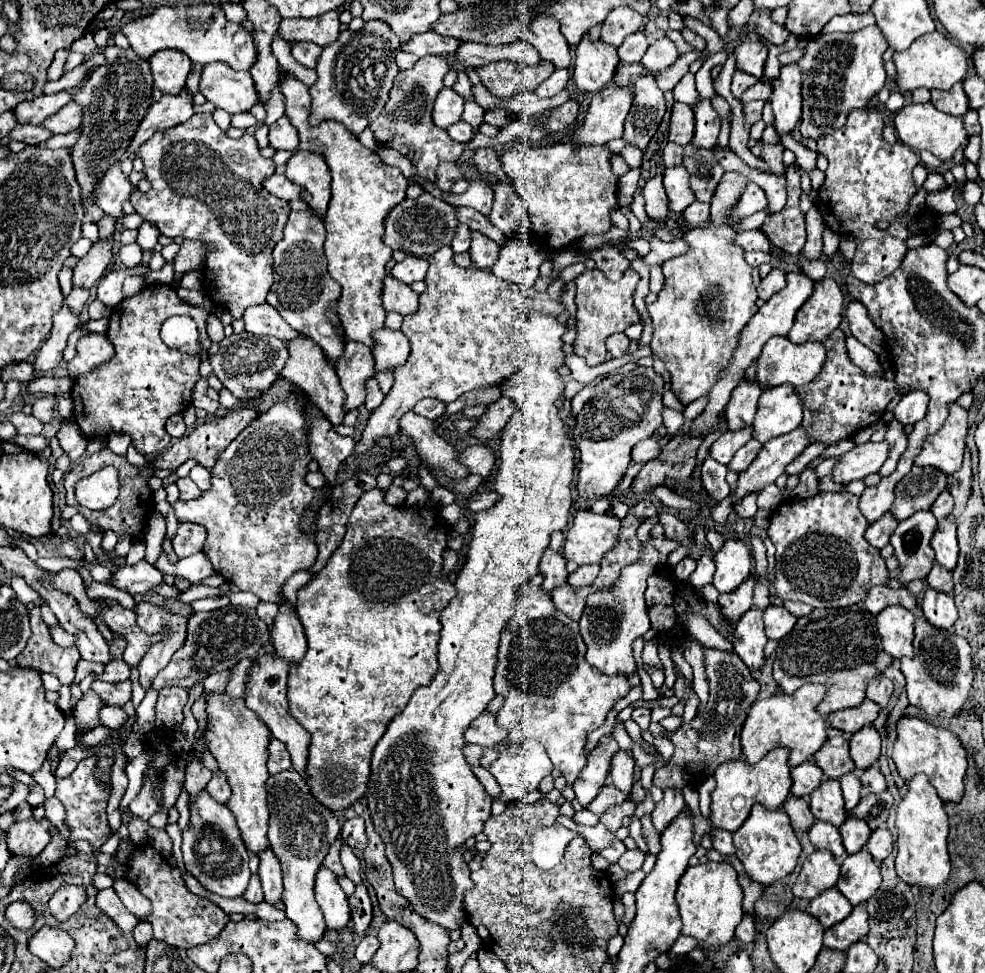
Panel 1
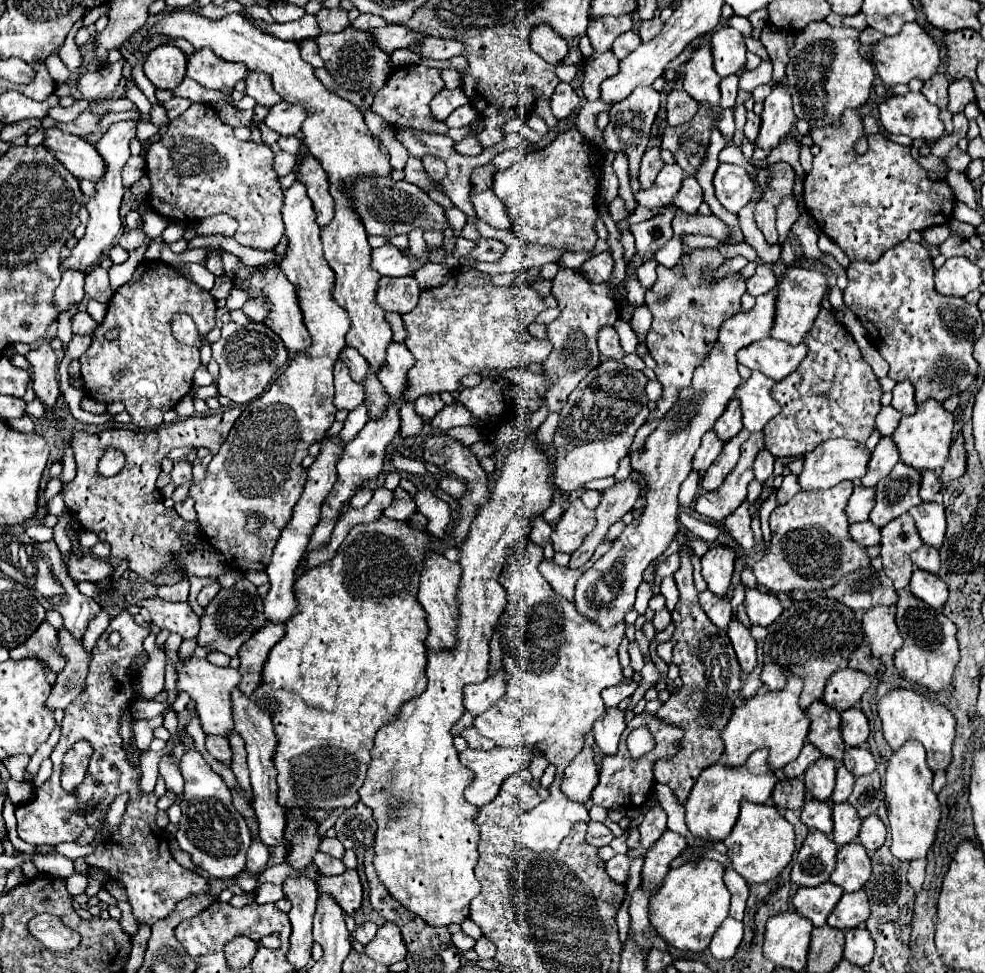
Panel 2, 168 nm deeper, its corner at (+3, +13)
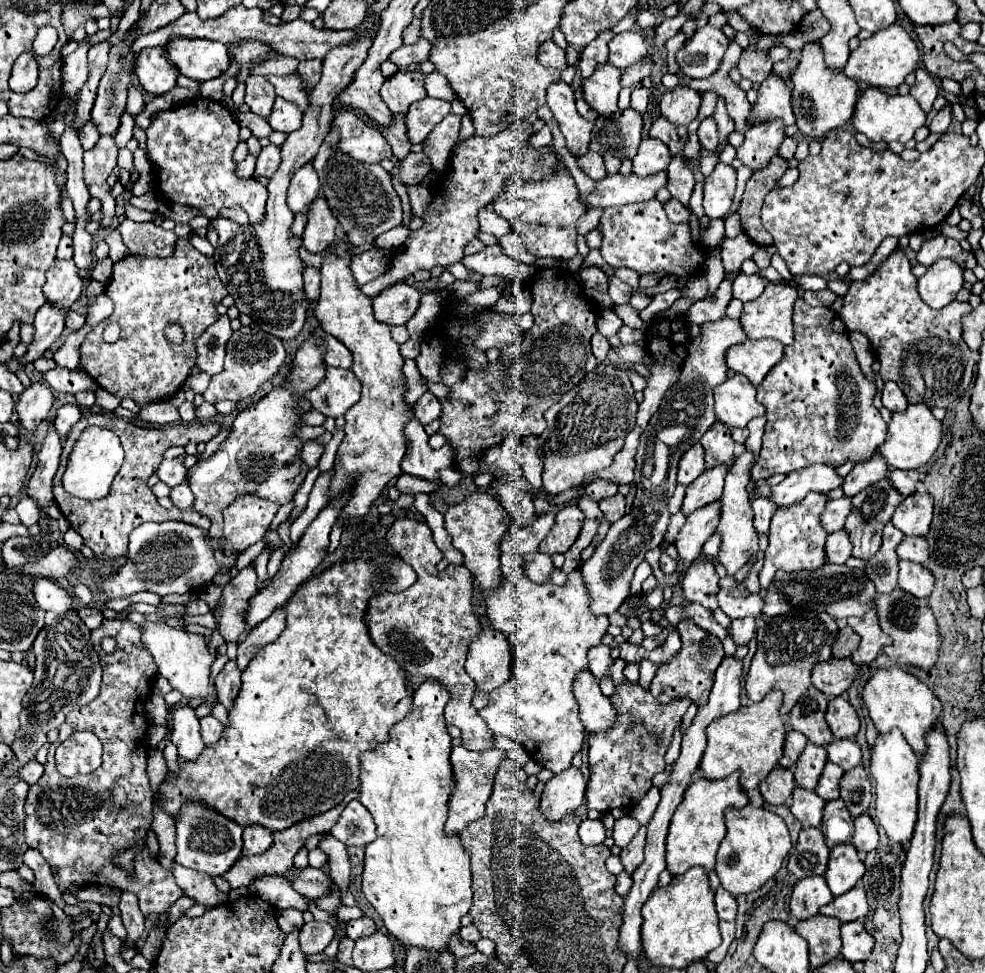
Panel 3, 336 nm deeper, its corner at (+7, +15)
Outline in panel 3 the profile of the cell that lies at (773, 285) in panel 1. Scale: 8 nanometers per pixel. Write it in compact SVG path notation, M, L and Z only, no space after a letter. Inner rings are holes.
M740 273L734 279L734 285L732 285L734 297L740 299L740 301L744 301L744 303L760 297L760 293L764 291L764 287L766 287L766 279L762 275L758 275L758 273L756 275L744 275L744 273Z

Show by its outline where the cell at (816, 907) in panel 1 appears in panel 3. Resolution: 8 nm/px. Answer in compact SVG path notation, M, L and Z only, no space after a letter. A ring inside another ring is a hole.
M806 877L794 885L790 897L790 913L798 921L810 919L818 913L822 905L828 905L834 899L832 891L826 885L824 877Z

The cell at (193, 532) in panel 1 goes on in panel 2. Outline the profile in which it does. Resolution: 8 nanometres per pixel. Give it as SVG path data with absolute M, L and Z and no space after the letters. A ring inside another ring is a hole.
M186 497L184 501L180 501L180 503L176 503L176 511L178 511L178 515L186 521L186 523L190 523L190 521L196 521L196 511L194 511L194 501L190 499L190 497Z

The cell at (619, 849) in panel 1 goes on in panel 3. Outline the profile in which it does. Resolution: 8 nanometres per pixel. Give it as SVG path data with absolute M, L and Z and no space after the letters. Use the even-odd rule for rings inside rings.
M586 819L580 823L580 839L584 845L600 845L606 839L606 829L600 819Z

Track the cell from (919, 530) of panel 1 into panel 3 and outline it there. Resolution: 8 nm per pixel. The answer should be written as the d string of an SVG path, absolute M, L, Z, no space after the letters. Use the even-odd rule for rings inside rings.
M892 523L884 527L882 533L882 547L878 553L866 563L866 575L874 581L878 593L890 593L898 585L898 555L896 547L904 539L904 533L900 533Z

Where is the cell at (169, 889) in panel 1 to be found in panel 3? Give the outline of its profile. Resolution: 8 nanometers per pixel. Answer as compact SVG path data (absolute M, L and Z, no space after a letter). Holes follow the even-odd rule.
M104 619L104 623L102 623L102 627L98 627L98 629L94 629L94 631L92 631L92 645L94 645L94 649L96 649L96 653L98 653L98 657L100 657L100 665L102 665L102 671L104 671L104 675L102 675L102 685L100 685L100 693L98 693L98 697L96 697L96 699L94 699L94 701L92 701L92 703L88 703L88 705L84 705L84 707L76 707L76 709L74 709L74 711L70 711L70 713L68 713L68 715L66 715L66 721L64 721L64 723L62 723L62 725L60 725L60 737L58 737L58 741L56 741L56 743L52 743L52 745L50 745L50 747L48 747L48 763L46 763L46 765L44 765L44 775L42 775L42 777L40 777L40 779L38 779L38 783L36 783L36 785L32 785L32 787L30 787L30 791L28 791L28 797L26 797L26 821L24 821L24 837L26 837L26 843L28 843L28 847L32 847L32 849L38 849L38 851L40 851L40 853L42 853L42 855L44 855L44 859L46 859L46 861L48 861L48 863L50 863L50 865L52 865L52 867L54 867L54 869L56 869L56 871L58 871L58 873L56 873L56 875L54 875L54 879L56 879L56 885L58 885L58 887L60 887L60 891L64 891L64 889L68 889L68 885L70 885L70 883L76 883L76 885L110 885L110 887L116 887L116 889L120 889L120 891L130 891L130 893L134 893L134 895L136 895L136 897L138 897L138 907L140 907L140 911L142 911L142 915L144 915L144 919L146 919L146 921L150 921L150 919L152 919L152 917L160 917L160 915L164 915L164 913L166 913L166 911L168 911L168 907L170 907L170 905L172 905L172 903L174 903L174 901L176 901L176 899L178 899L178 897L180 897L180 895L184 895L184 891L182 891L182 887L178 887L178 885L176 885L176 881L174 881L174 875L172 875L172 871L170 871L170 869L166 869L166 867L162 867L162 865L160 865L160 861L158 861L158 859L154 859L154 857L152 857L152 855L150 855L150 849L148 849L148 845L144 845L144 835L146 835L146 831L148 831L148 829L150 829L150 825L152 825L152 791L150 791L150 785L148 785L148 775L146 775L146 759L148 759L148 753L146 753L146 751L148 751L148 743L146 743L146 737L144 737L144 735L146 735L146 731L148 731L148 725L150 725L150 723L148 723L148 719L146 719L146 713L144 713L144 703L146 703L146 699L148 699L148 697L150 697L150 693L152 693L152 683L154 683L154 677L156 677L156 673L158 673L158 669L156 669L156 663L154 663L154 661L152 661L152 655L150 655L150 653L148 653L148 649L144 649L144 643L142 643L142 641L140 641L140 625L138 625L138 623L132 623L132 621L128 621L128 619L126 619L126 621L116 621L116 619ZM106 635L110 635L110 637L114 637L114 639L116 639L116 643L118 643L118 647L116 647L116 651L114 651L114 653L110 653L110 655L108 655L108 653L104 653L104 651L102 651L102 649L100 649L100 639L102 639L102 637L106 637ZM78 729L82 729L82 731L92 731L92 733L94 733L94 735L98 735L98 739L100 739L100 741L102 741L102 745L104 745L104 755L102 755L102 765L100 765L100 767L98 767L98 769L96 769L96 771L92 771L92 773L88 773L88 775L84 775L84 777L72 777L72 779L68 779L68 777L62 777L62 775L60 775L60 773L58 773L58 771L56 771L56 765L54 765L54 749L56 749L56 747L58 747L58 743L62 743L62 741L66 741L66 739L68 739L68 737L70 737L70 735L72 735L72 733L74 733L74 731L78 731ZM140 843L142 843L142 845L144 845L144 847L142 847L142 851L140 851L140 853L138 853L138 855L136 855L136 857L134 857L134 867L132 867L132 871L128 871L128 869L122 869L122 867L118 867L118 863L116 863L116 855L120 855L120 853L122 853L122 851L126 851L126 849L132 849L132 847L136 847L136 845L140 845Z

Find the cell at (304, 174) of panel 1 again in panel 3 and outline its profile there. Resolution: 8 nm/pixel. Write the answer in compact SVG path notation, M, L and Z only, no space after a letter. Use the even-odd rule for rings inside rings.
M318 195L308 211L308 225L302 235L304 247L310 253L322 253L324 249L328 249L328 245L334 243L336 227L338 221L334 213L328 209L328 201L324 201L322 195Z

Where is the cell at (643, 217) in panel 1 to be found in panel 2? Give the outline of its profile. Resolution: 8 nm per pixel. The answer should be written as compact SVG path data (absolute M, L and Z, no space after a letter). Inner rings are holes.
M636 87L624 101L612 105L612 109L608 113L610 115L610 123L602 131L604 133L604 141L602 141L600 149L624 153L628 157L628 163L630 163L630 177L638 177L640 159L642 159L642 155L646 151L646 145L648 145L648 139L650 139L650 127L654 123L658 107L660 107L658 91L654 91L652 87Z

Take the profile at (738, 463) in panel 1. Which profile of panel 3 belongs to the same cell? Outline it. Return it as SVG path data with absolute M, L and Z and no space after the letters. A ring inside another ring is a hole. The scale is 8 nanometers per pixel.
M718 465L716 469L706 469L696 481L692 481L686 489L682 513L690 515L694 509L716 501L724 489L724 477L728 475L728 469L728 465Z

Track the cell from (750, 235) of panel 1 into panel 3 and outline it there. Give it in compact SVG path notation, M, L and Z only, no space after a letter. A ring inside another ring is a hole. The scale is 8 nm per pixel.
M670 199L664 205L664 209L666 209L666 215L668 215L668 219L672 223L688 223L690 221L690 211L680 201L676 201L676 199Z

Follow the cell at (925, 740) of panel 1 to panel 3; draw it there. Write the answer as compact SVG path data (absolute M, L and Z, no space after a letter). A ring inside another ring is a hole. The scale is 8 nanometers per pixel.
M900 667L876 669L876 671L872 671L872 677L868 679L868 683L864 687L862 699L870 713L870 719L874 721L874 725L880 733L890 733L894 727L898 727L904 733L910 747L918 755L926 755L926 751L928 751L926 735L936 727L936 723L940 723L942 703L920 679L902 671Z

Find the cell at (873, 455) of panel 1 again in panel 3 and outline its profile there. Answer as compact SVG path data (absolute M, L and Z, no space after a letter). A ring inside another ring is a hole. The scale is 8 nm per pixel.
M812 465L804 471L792 471L786 475L786 479L780 485L772 487L772 501L778 507L786 507L792 503L798 503L808 495L808 491L828 493L844 483L844 477L838 475L836 467L832 465Z

